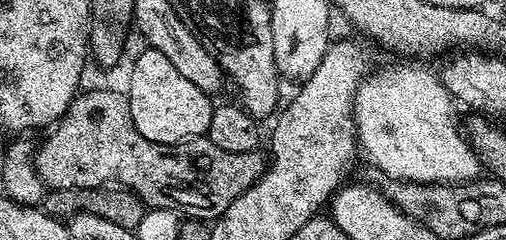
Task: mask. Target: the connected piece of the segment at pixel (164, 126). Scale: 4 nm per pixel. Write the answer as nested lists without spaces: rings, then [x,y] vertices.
[[[150,47],[144,50],[135,58],[133,83],[127,94],[134,126],[145,139],[161,145],[176,145],[179,141],[204,136],[210,125],[212,98],[201,91],[201,87],[189,83],[189,79],[161,55],[161,51]]]

